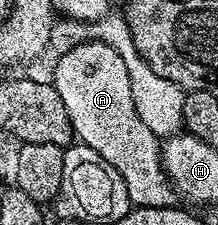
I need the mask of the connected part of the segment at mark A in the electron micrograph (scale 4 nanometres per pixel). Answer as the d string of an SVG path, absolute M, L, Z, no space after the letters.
M96 37L89 41L78 41L73 44L75 47L70 47L58 59L58 64L54 67L54 76L52 82L56 93L60 93L60 101L64 101L64 109L68 109L68 117L74 125L74 132L80 140L81 146L91 147L96 149L96 153L100 153L100 157L108 165L112 165L112 169L116 169L116 173L120 173L120 177L124 177L124 185L128 185L128 197L134 207L172 207L179 202L180 195L176 190L170 178L167 177L165 169L162 167L162 143L159 136L152 133L152 129L148 129L148 125L144 125L144 121L140 121L140 117L134 108L132 101L132 81L128 73L128 65L124 61L124 57L120 57L120 53L116 53L116 49L112 49L112 45L102 43Z

